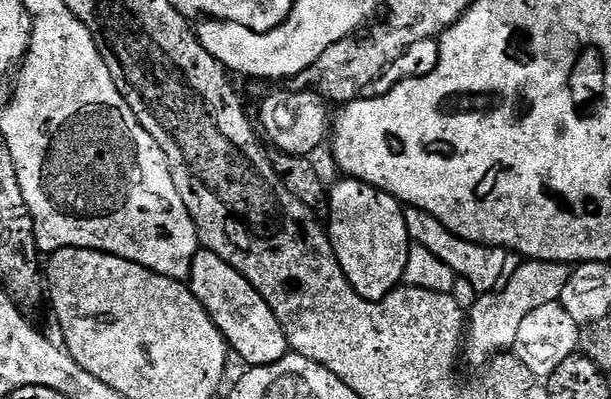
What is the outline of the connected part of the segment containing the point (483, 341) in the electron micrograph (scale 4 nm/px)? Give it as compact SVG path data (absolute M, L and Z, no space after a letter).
M526 260L521 264L523 266L515 270L513 267L509 271L501 289L493 293L479 293L474 306L468 310L468 345L464 350L464 358L474 366L485 367L496 355L509 351L513 347L516 332L520 332L524 316L528 316L528 312L536 312L540 304L559 301L564 284L568 284L570 279L571 267L565 262Z

